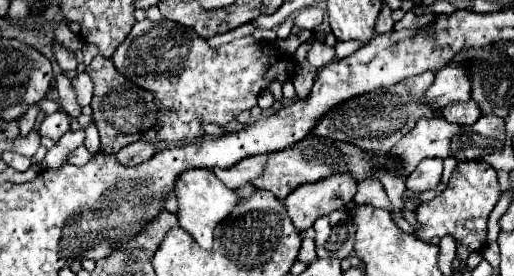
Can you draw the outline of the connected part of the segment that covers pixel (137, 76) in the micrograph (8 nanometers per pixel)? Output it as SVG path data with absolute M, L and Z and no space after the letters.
M137 21L127 35L127 39L117 47L111 61L115 67L131 79L135 85L149 89L155 93L155 101L159 107L157 121L161 123L159 139L169 143L179 143L183 139L193 141L199 135L203 135L201 123L217 123L227 125L231 119L235 119L241 111L251 109L257 105L257 95L269 87L273 79L289 81L295 73L295 59L287 53L281 53L275 45L255 41L253 37L243 37L233 43L221 45L221 49L211 49L205 39L201 39L191 27L179 25L175 21Z

